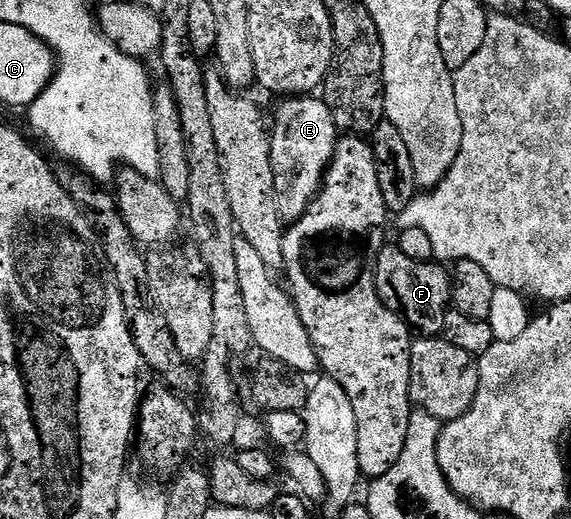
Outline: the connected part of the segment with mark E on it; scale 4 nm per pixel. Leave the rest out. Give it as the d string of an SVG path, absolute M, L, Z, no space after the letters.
M300 95L298 98L284 99L275 124L270 129L271 165L277 194L277 210L284 221L300 220L315 200L315 195L325 183L327 167L335 157L341 132L335 127L333 114L322 98L314 95Z

